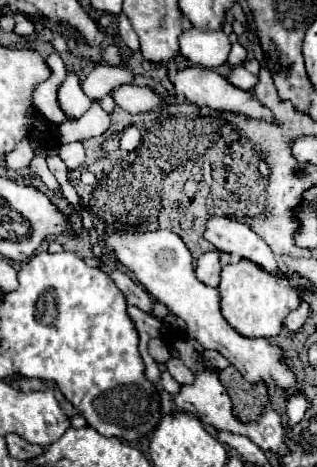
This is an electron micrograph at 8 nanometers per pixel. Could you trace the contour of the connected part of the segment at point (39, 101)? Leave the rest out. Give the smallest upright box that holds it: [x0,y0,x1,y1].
[32,53,66,125]

